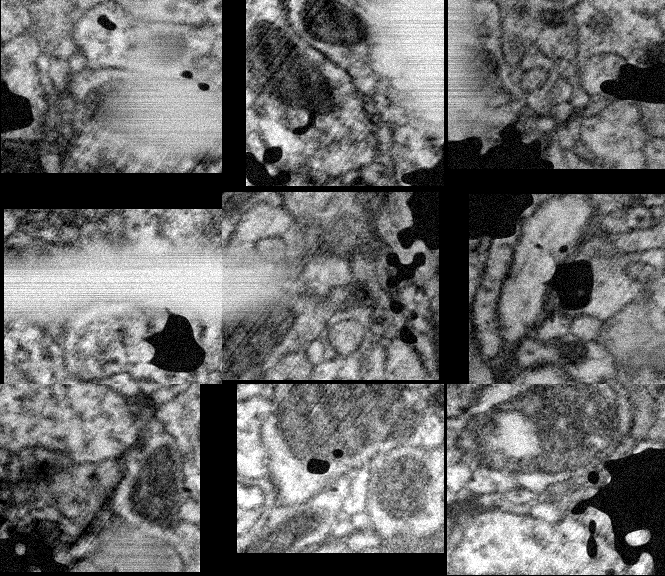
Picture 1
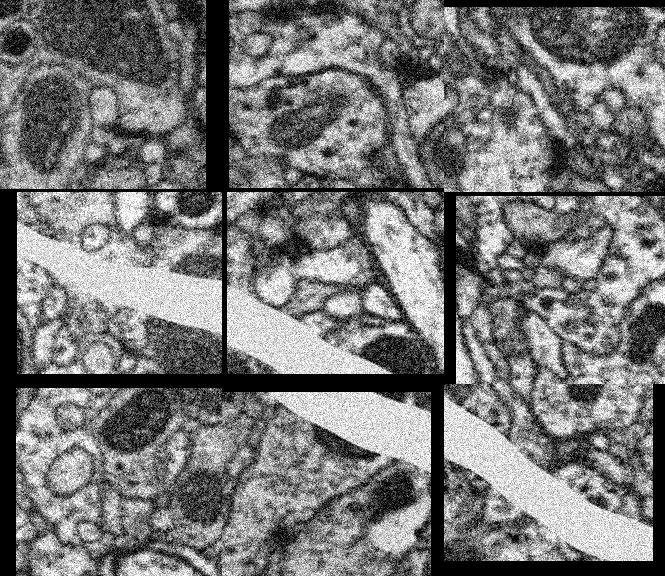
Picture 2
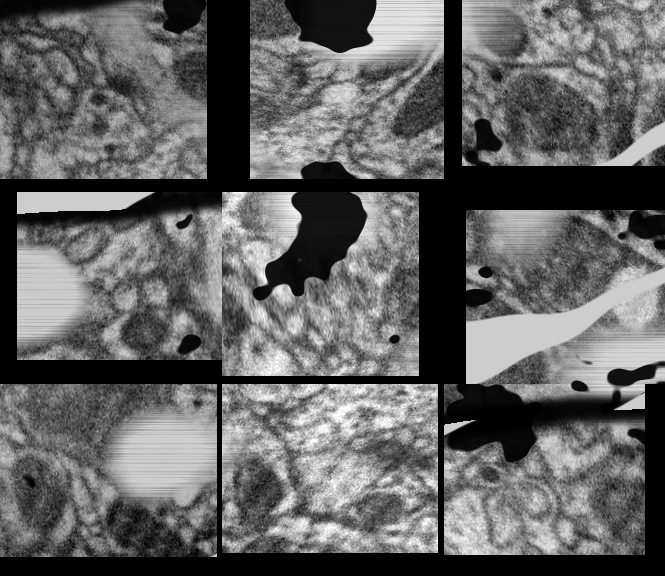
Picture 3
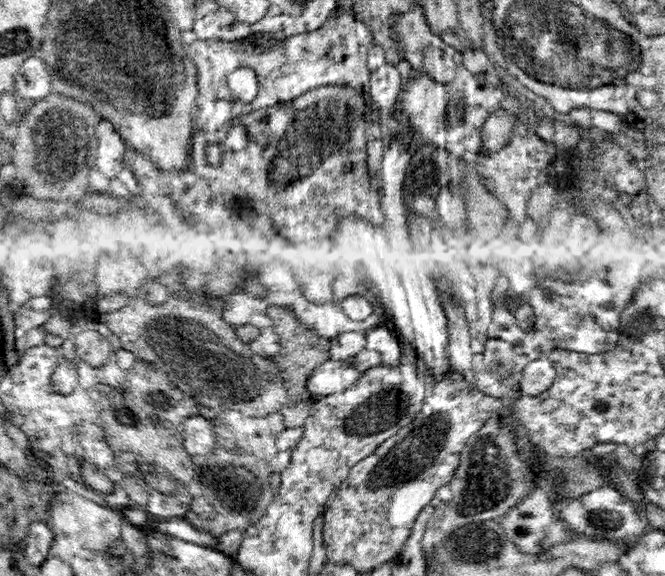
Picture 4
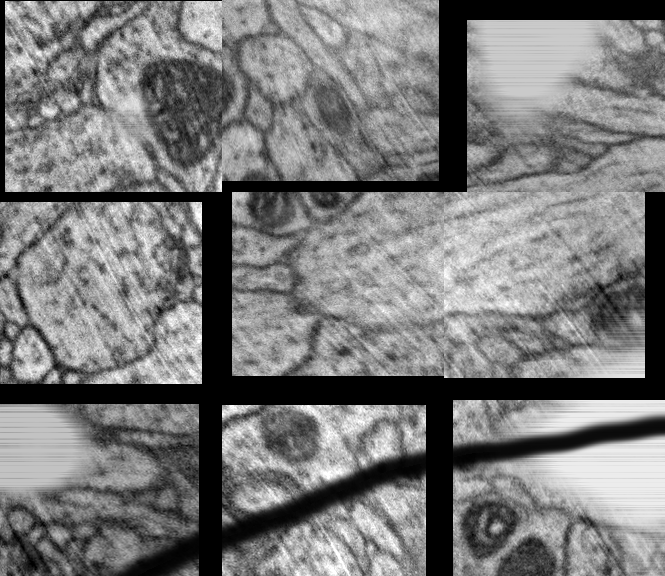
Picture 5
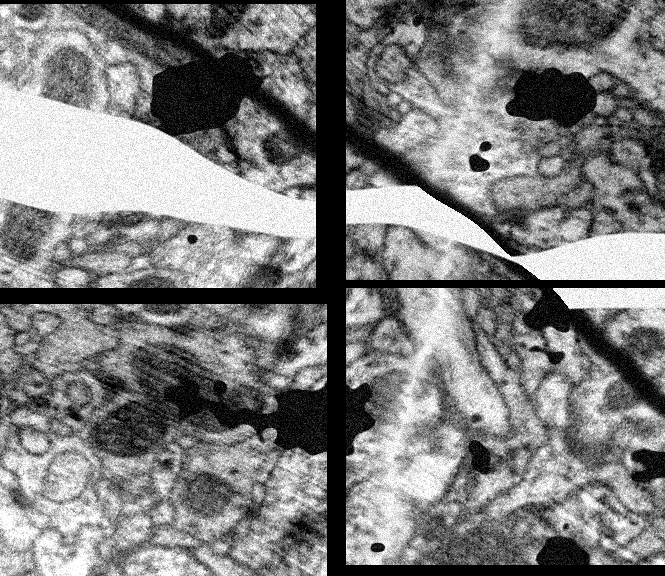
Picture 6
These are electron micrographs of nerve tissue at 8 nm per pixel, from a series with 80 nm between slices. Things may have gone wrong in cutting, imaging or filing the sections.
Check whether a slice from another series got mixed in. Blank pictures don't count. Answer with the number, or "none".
5

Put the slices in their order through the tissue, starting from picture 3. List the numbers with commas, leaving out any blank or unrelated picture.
3, 1, 4, 2, 6

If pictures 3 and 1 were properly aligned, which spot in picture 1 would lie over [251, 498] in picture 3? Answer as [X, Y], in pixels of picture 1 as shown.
[165, 496]

